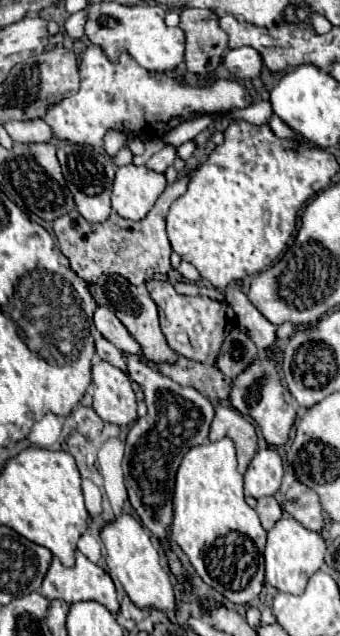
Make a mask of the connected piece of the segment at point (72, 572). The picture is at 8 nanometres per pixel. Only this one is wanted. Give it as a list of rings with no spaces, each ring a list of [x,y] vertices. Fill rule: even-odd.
[[[77,551],[75,567],[63,567],[61,561],[57,557],[53,557],[51,569],[47,571],[47,577],[45,577],[43,585],[41,585],[41,593],[49,601],[63,599],[69,605],[71,603],[79,603],[79,601],[97,601],[97,603],[105,605],[113,615],[119,615],[119,609],[121,609],[121,603],[117,599],[117,591],[115,591],[115,585],[113,585],[111,577],[101,567],[97,567],[95,563],[91,563],[85,555],[81,555],[79,551]]]

